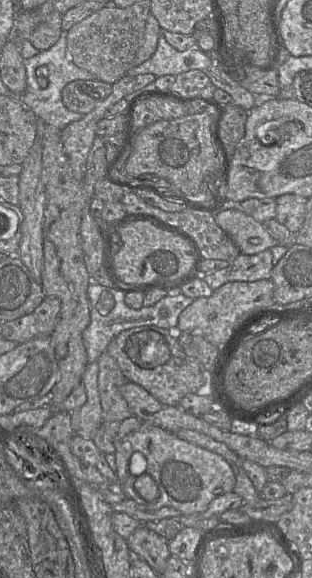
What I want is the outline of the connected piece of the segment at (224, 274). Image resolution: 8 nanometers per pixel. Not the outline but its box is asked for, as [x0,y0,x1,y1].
[201,249,273,290]

